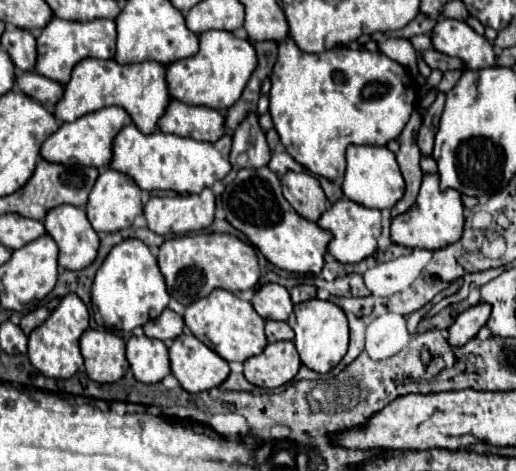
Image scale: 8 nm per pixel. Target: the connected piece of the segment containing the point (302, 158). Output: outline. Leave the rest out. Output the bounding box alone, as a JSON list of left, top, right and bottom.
[269,38,417,180]

